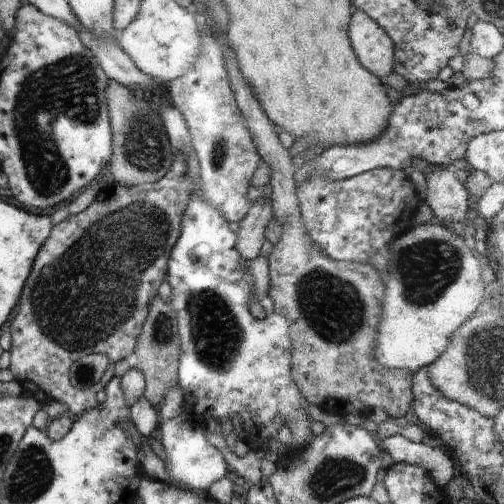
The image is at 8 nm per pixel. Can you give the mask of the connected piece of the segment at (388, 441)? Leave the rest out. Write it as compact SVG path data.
M400 435L386 436L380 441L383 442L383 450L392 456L395 463L418 464L426 468L432 480L441 488L446 488L452 480L455 462L446 450L422 442L410 442Z

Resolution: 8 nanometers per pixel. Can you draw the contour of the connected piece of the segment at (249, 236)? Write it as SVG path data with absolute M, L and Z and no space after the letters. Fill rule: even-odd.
M259 198L252 203L246 217L240 222L236 250L243 260L253 260L260 254L265 242L265 228L273 219L270 202Z

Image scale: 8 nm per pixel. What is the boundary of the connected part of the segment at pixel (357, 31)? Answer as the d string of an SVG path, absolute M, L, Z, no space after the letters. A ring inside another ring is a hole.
M354 10L350 22L350 42L360 64L385 80L393 72L394 44L390 36L366 12Z

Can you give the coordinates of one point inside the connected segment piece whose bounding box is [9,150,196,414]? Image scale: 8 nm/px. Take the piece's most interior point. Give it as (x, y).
(95, 278)

